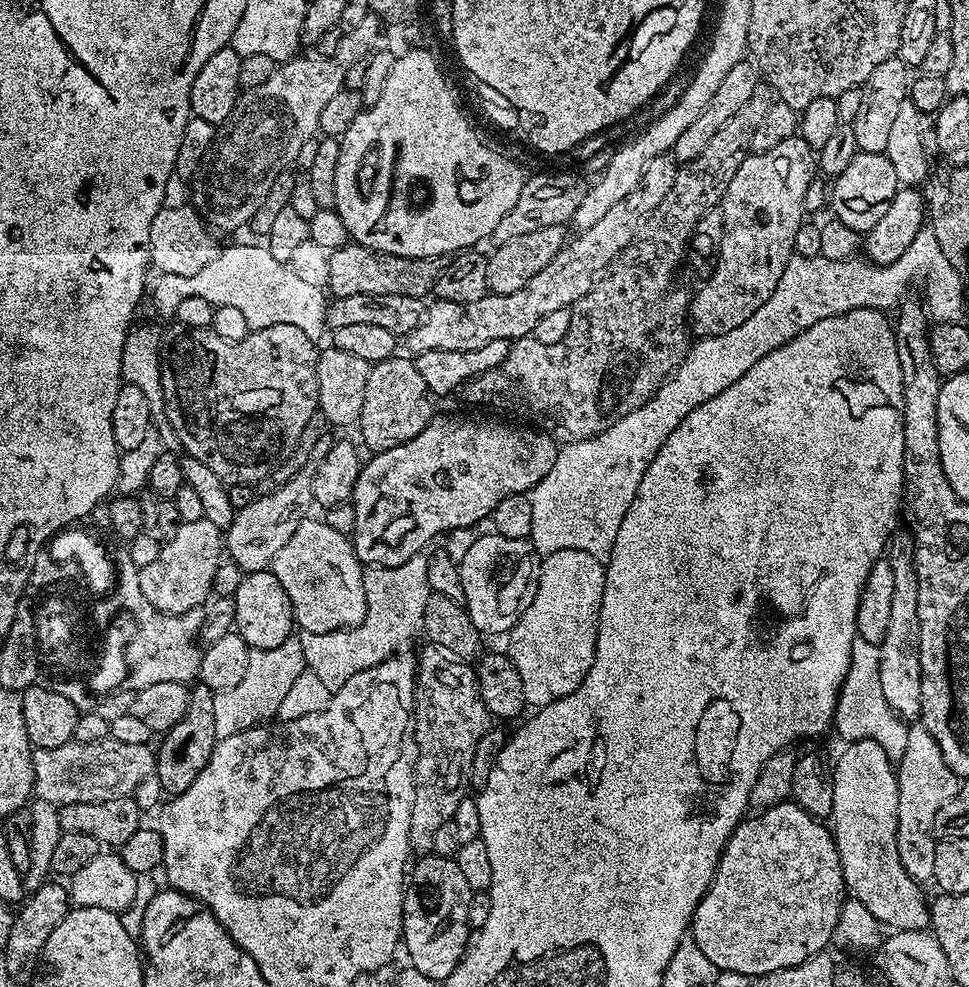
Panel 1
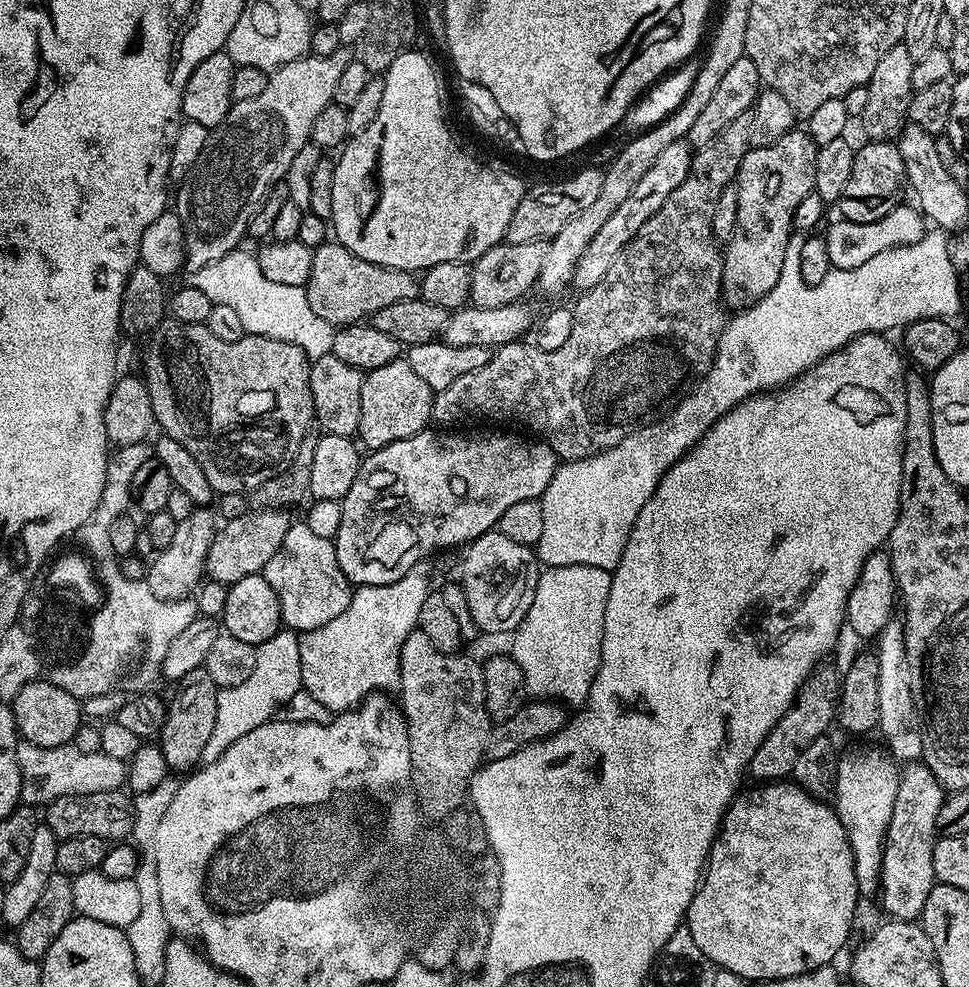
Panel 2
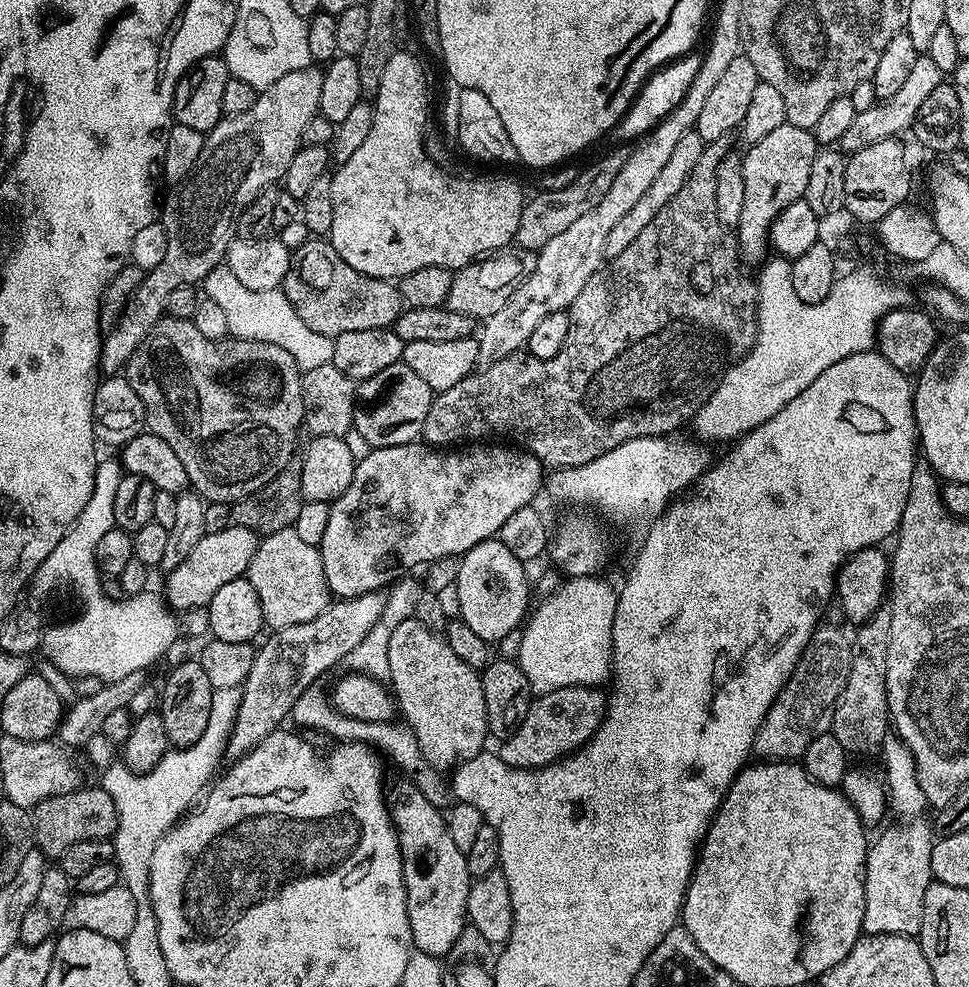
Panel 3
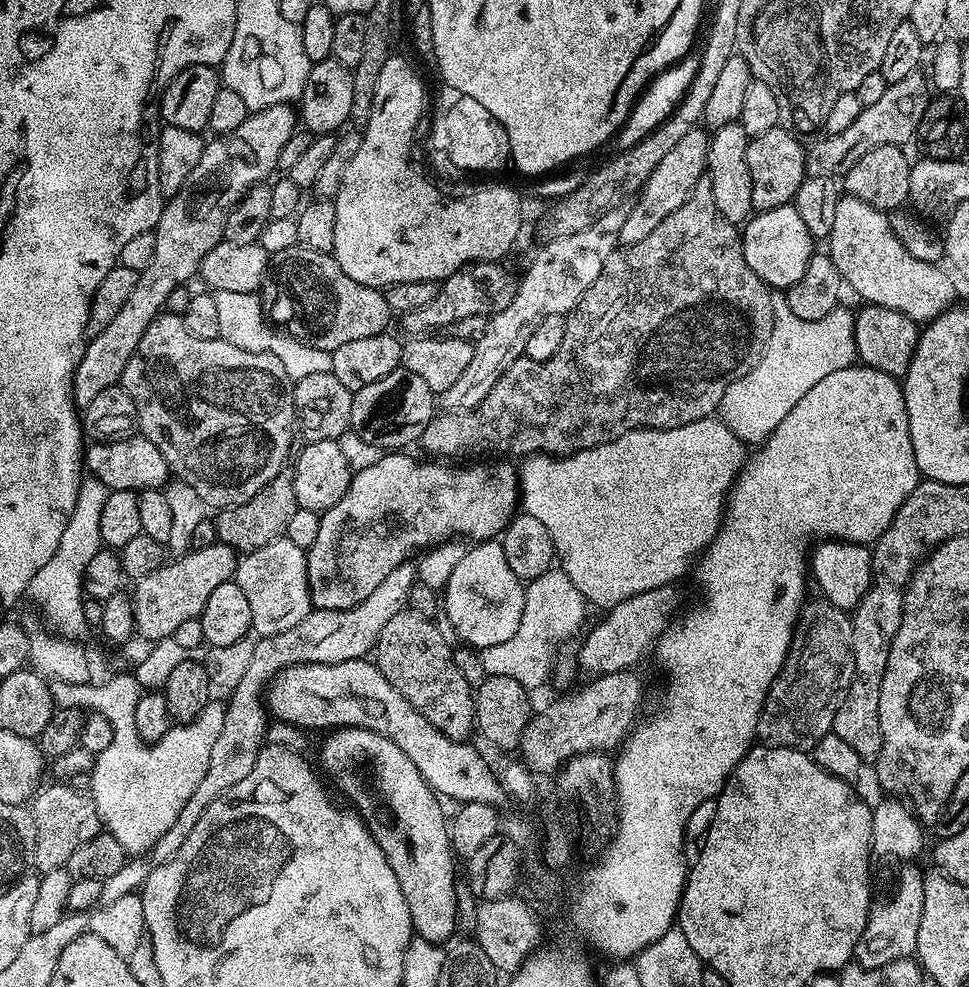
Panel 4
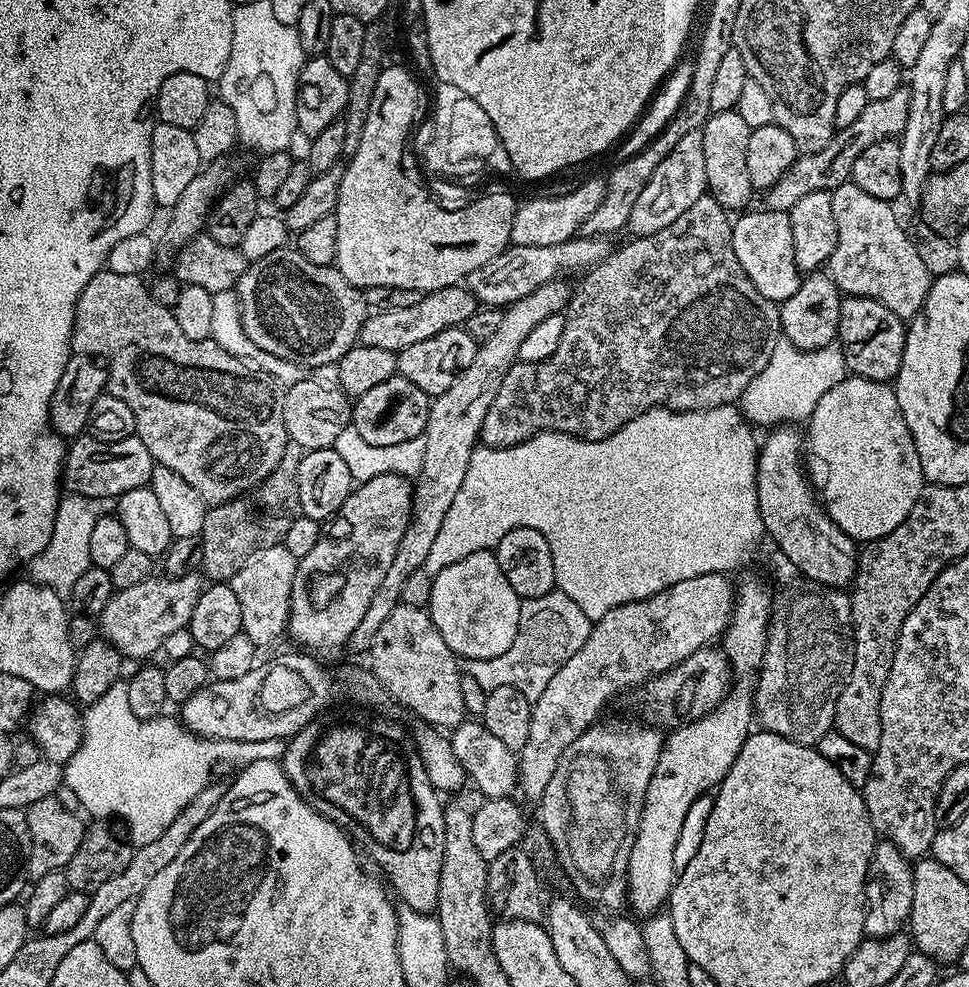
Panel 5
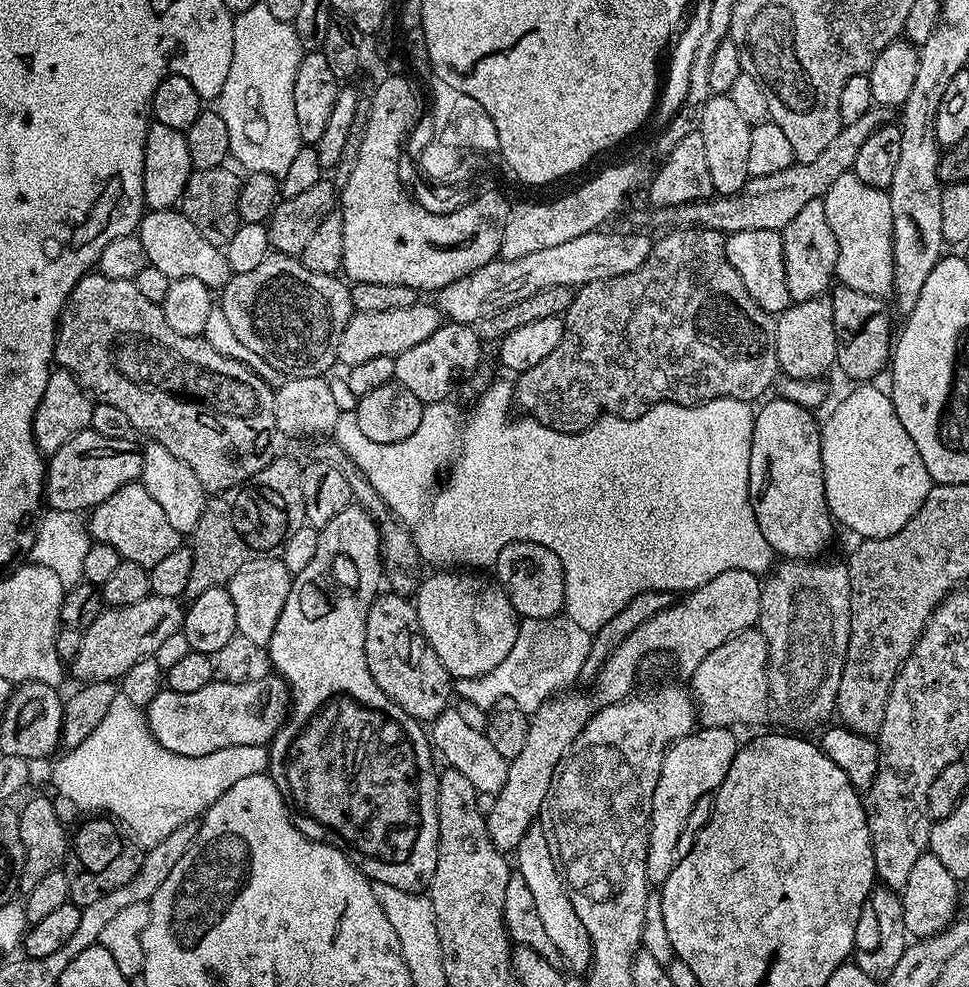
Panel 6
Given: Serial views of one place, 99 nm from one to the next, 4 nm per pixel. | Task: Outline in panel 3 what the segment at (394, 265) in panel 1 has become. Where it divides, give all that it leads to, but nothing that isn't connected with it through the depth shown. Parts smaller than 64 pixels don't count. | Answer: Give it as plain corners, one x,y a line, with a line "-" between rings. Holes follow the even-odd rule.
309,238
301,248
291,253
292,265
288,267
288,273
282,285
284,297
294,306
298,318
306,322
310,330
316,330
318,334
324,334
333,338
346,334
346,330
374,330
375,328
392,328
402,311
400,289
393,281
382,278
370,278
354,266
346,266
334,250
334,246
324,238

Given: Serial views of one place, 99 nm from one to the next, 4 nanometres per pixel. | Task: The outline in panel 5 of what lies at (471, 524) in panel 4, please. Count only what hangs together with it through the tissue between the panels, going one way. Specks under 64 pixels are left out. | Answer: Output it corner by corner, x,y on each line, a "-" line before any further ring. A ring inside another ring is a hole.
378,474
378,478
370,478
363,481
359,486
353,487
352,493
346,498
346,502
342,502
340,511
331,520
327,521
322,532
322,539
305,557
298,560
296,573
294,574
292,601
290,602
290,615
288,615
286,632
289,637
292,635
298,643
305,644
305,646
300,646
308,650
317,648
320,652
328,652
331,648
342,647
343,644
345,647
351,641
358,622
362,622
366,610
370,610
370,602
374,598
374,594
378,594
378,586
382,586
382,578
386,578
386,570
390,570
390,562
394,562
394,553
398,550
398,542
402,542
402,534
406,534
408,519
412,517
412,489
413,485
410,483
409,477
399,476
398,474

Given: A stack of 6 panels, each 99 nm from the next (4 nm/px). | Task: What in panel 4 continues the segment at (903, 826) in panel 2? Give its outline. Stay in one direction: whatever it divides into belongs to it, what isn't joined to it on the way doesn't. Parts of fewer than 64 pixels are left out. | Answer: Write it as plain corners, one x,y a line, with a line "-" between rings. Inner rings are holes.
908,866
900,876
900,881
896,884
896,889
892,892
892,900
884,900
875,905
868,913
868,921
862,930
862,938
858,938
854,953
855,963
861,968
881,968
895,960
903,960
911,957
916,950
918,942
918,922
922,922
922,902
924,901
924,878
925,873
918,869

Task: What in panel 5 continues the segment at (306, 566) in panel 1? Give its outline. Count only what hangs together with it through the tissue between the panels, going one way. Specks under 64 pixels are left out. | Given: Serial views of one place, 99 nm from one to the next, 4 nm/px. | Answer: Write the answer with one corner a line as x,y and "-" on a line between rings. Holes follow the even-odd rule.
283,543
270,546
266,550
258,550
258,554
250,554
246,562
235,574
232,575
231,585
234,595
242,606
242,631
248,635
250,642
258,646
272,644
281,635
285,635
288,627
288,615
290,615
290,602
292,601
292,587
294,586
294,574
298,560
290,554
289,550
284,548

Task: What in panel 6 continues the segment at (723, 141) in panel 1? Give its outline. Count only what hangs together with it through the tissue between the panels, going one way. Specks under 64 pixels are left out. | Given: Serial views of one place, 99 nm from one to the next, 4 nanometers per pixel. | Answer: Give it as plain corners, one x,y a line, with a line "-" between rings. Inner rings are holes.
673,228
665,231
661,240
657,239
652,246
652,252
638,270
630,274
622,274
618,278
599,280
584,284
575,289
568,311
564,313
564,333
562,342
547,358
542,358
538,366
530,366
530,370
519,373
514,380
514,404
521,408
525,417
539,420
559,432
582,432
596,423
601,416
618,416
622,420
634,420
641,416
647,408
654,404
705,404
708,400
746,400
756,402
760,395
775,382
778,377
776,366
776,316
758,306
750,296
742,278
727,260
725,233
709,228

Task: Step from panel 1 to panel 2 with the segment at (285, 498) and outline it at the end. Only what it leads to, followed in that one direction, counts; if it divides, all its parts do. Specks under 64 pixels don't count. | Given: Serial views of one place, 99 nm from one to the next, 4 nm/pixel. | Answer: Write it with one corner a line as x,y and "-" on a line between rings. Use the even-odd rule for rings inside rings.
278,508
249,510
242,517
221,523
208,547
208,557
204,563
207,579
230,585
238,582
238,578
263,573
266,562
274,558
274,554
286,538
286,530
290,523
288,514
287,511

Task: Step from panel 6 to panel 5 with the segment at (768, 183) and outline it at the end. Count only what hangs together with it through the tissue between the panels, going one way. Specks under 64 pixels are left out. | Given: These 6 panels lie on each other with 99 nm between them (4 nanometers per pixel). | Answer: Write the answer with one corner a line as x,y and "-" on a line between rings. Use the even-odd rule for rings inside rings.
901,86
887,98
869,100
866,110
862,110
860,117
851,126
837,128
830,142
822,146
822,150
797,155
790,170
786,170
786,174
782,174
782,178
778,178
778,182
774,182
774,186
770,186
763,193
763,207
770,211
788,212
794,206
794,202
798,202
806,194
814,194
814,190
831,192
839,184
849,183
852,167
856,159
862,155
862,150
874,146
874,142
900,137
904,133
908,114
910,94
907,87

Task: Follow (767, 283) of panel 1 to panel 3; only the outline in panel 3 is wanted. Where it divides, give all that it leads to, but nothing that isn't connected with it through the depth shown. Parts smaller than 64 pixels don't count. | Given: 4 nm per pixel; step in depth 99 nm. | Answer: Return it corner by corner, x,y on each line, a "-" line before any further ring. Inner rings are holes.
786,123
766,134
766,138
758,138
758,142
747,145
746,151
742,156
742,183
746,186
746,194
742,198
742,214
734,231
740,244
741,261
745,265
760,266
770,252
772,223
791,203
804,199
818,145
809,129

